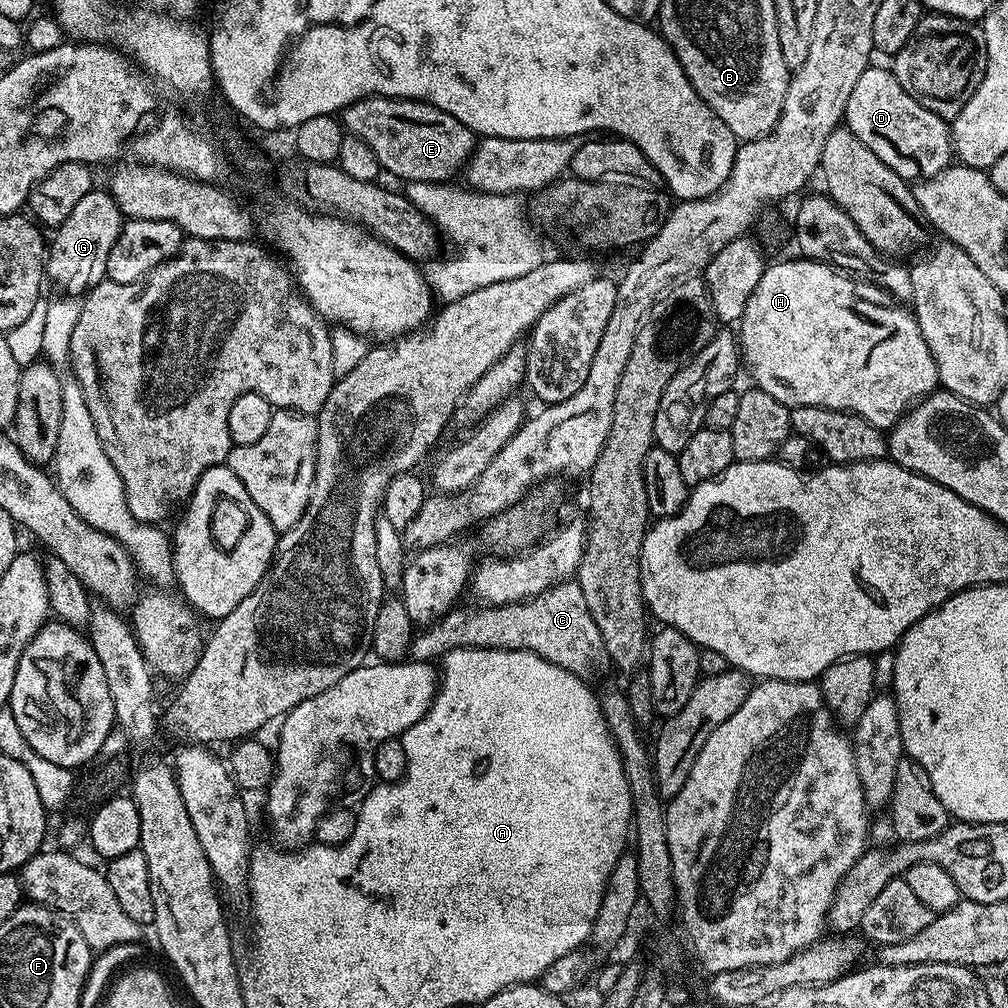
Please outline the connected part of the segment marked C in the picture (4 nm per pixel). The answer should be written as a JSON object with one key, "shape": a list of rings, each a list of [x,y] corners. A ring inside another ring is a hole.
{"shape":[[[575,579],[565,580],[550,590],[538,594],[533,600],[523,600],[521,604],[502,606],[455,607],[447,612],[439,622],[417,631],[412,637],[408,656],[413,660],[439,661],[447,652],[459,648],[509,648],[533,652],[562,670],[592,682],[595,676],[612,668],[606,642],[598,634],[598,625],[586,607],[582,586]]]}

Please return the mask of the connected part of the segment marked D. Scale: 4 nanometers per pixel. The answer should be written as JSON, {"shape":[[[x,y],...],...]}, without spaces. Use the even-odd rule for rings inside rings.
{"shape":[[[869,66],[862,78],[858,78],[846,102],[843,123],[866,147],[874,150],[894,174],[909,182],[934,178],[954,160],[949,121],[914,102],[912,95],[902,90],[895,72],[884,68]]]}

